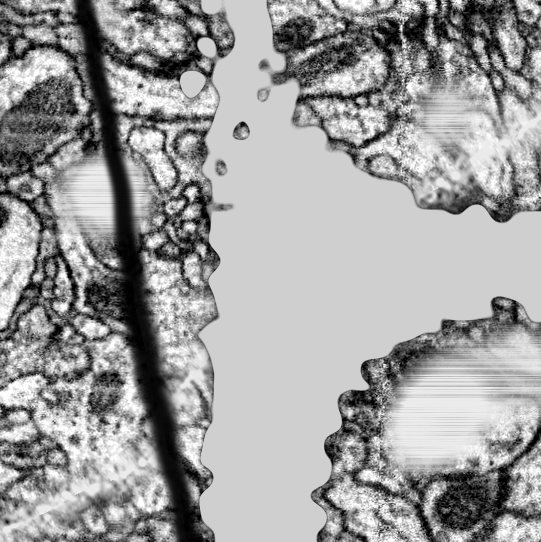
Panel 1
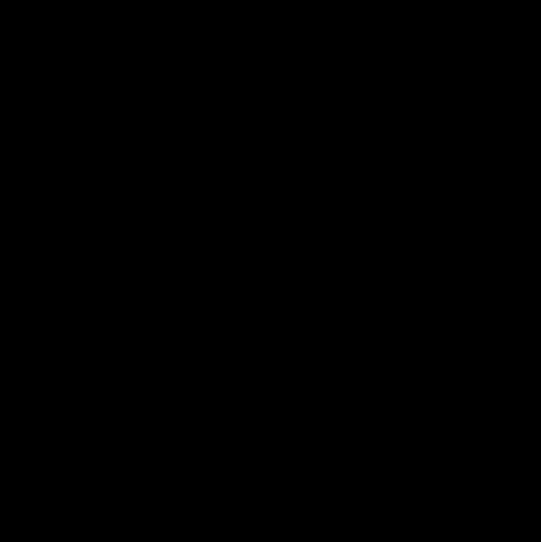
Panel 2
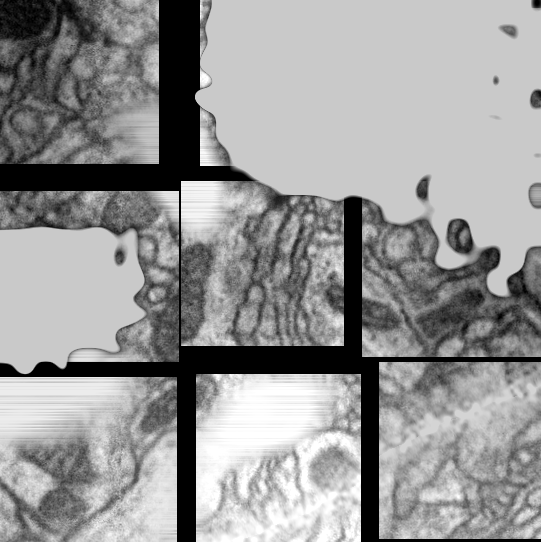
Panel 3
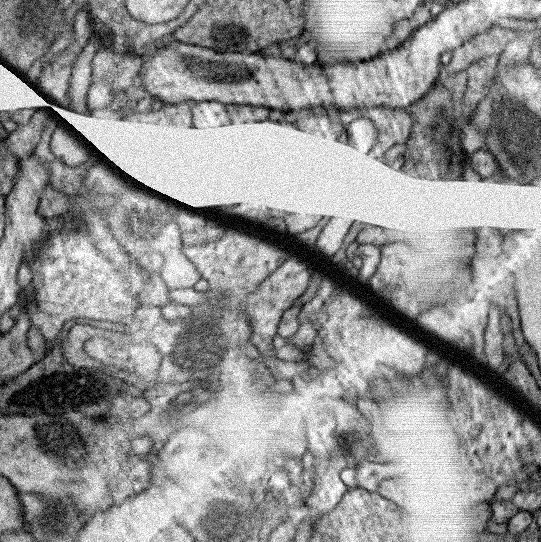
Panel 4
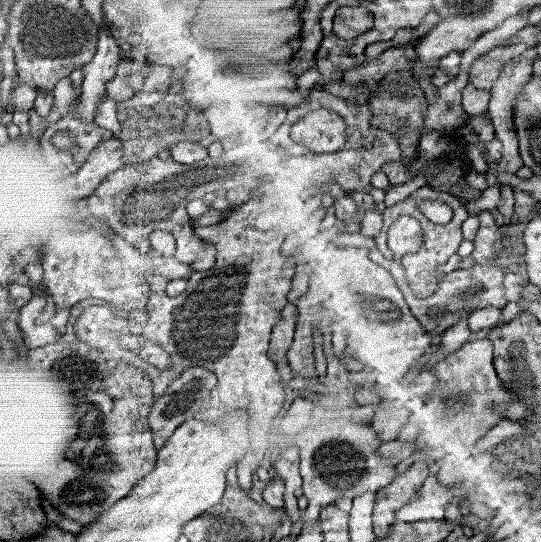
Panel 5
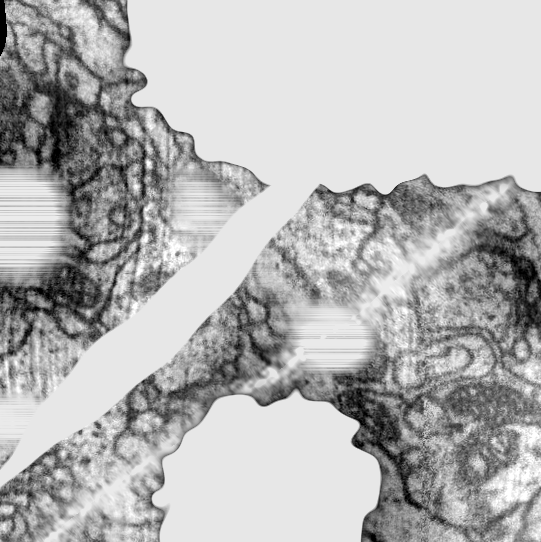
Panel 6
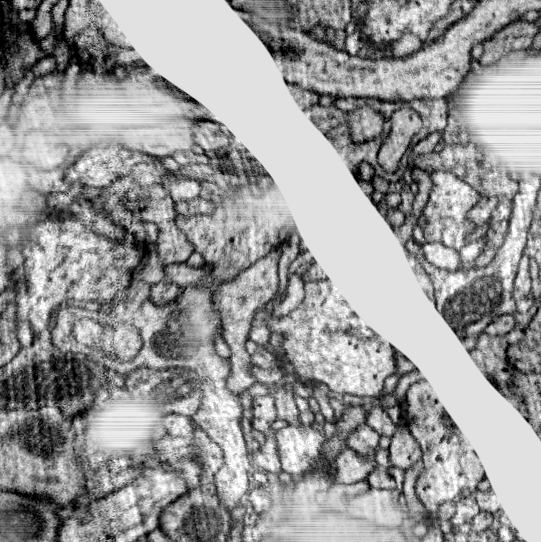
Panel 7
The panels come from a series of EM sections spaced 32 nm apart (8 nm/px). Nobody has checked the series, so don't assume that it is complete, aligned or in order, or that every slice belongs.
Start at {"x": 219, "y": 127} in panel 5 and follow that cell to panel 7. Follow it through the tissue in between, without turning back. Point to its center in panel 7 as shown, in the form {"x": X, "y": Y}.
{"x": 209, "y": 136}

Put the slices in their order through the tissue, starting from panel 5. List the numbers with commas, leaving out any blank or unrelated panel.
5, 3, 6, 4, 7, 1

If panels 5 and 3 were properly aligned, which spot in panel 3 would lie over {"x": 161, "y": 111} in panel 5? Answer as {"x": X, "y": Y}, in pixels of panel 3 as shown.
{"x": 123, "y": 91}

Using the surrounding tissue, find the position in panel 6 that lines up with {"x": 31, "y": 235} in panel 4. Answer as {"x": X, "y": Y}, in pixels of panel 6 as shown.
{"x": 528, "y": 252}

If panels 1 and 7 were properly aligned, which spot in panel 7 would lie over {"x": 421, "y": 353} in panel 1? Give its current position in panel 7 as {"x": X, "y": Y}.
{"x": 76, "y": 361}

